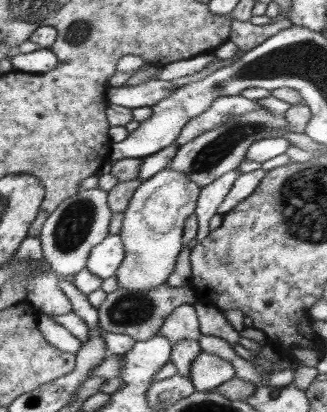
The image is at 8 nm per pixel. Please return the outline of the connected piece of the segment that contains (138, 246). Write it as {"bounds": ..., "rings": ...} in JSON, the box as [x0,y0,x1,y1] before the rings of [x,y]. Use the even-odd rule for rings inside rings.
{"bounds":[116,167,201,290],"rings":[[[169,167],[160,170],[149,180],[141,182],[130,199],[126,211],[123,213],[123,222],[119,232],[124,244],[124,259],[117,268],[116,281],[119,287],[127,290],[153,290],[163,286],[168,281],[170,274],[176,268],[178,254],[185,244],[182,236],[187,219],[194,214],[196,201],[201,189],[190,181],[187,175],[172,171]]]}

